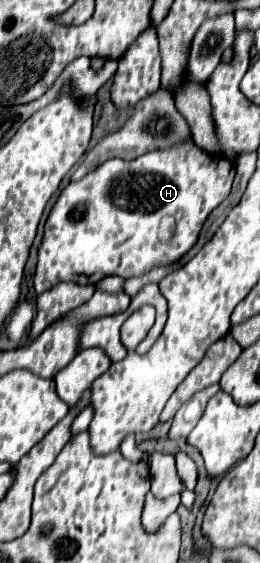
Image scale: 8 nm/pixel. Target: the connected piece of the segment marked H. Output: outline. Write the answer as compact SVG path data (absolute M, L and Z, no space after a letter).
M185 140L179 144L173 144L169 148L163 150L155 150L155 152L147 152L135 160L125 160L113 158L101 164L97 169L89 172L79 182L71 182L57 198L47 222L45 222L45 232L43 232L43 242L39 246L39 260L37 260L37 270L35 270L35 290L37 294L49 290L51 286L59 284L59 282L77 282L77 284L91 284L95 286L99 280L103 280L105 276L121 276L121 278L129 278L129 276L139 276L143 272L147 272L153 266L161 266L161 264L171 264L175 260L179 260L195 242L197 236L203 228L203 222L207 220L207 216L229 196L231 192L231 182L235 176L235 166L229 158L225 156L217 156L217 154L207 154L201 148L197 148L193 144L193 140Z

